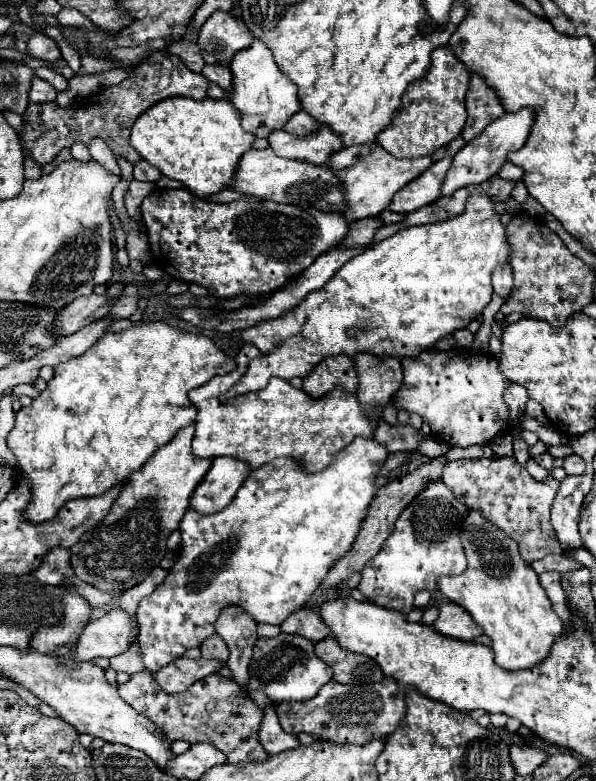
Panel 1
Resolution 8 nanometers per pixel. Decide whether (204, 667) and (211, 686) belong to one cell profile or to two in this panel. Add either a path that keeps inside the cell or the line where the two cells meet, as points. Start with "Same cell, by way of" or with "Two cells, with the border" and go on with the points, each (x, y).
Two cells, with the border (155, 675), (155, 680), (165, 692), (176, 694), (188, 690), (195, 682), (201, 681), (211, 674), (218, 673)

